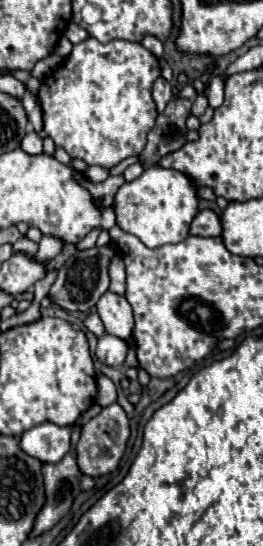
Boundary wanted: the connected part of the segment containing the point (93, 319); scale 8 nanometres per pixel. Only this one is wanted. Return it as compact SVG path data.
M88 313L88 317L84 319L84 325L88 331L92 331L96 337L102 337L104 335L104 325L98 317L98 313Z

